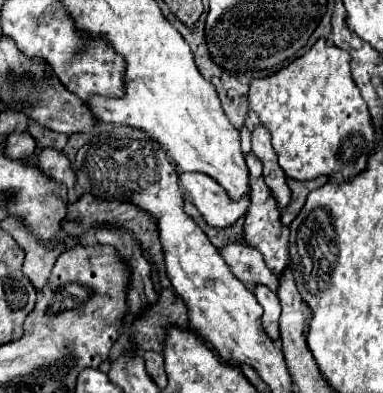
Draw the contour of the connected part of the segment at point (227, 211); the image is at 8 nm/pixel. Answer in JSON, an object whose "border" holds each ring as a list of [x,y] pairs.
{"border":[[[181,173],[179,183],[203,219],[213,227],[227,227],[235,223],[249,207],[249,197],[241,199],[239,203],[231,203],[223,187],[219,187],[219,183],[215,183],[215,179],[209,175]]]}

